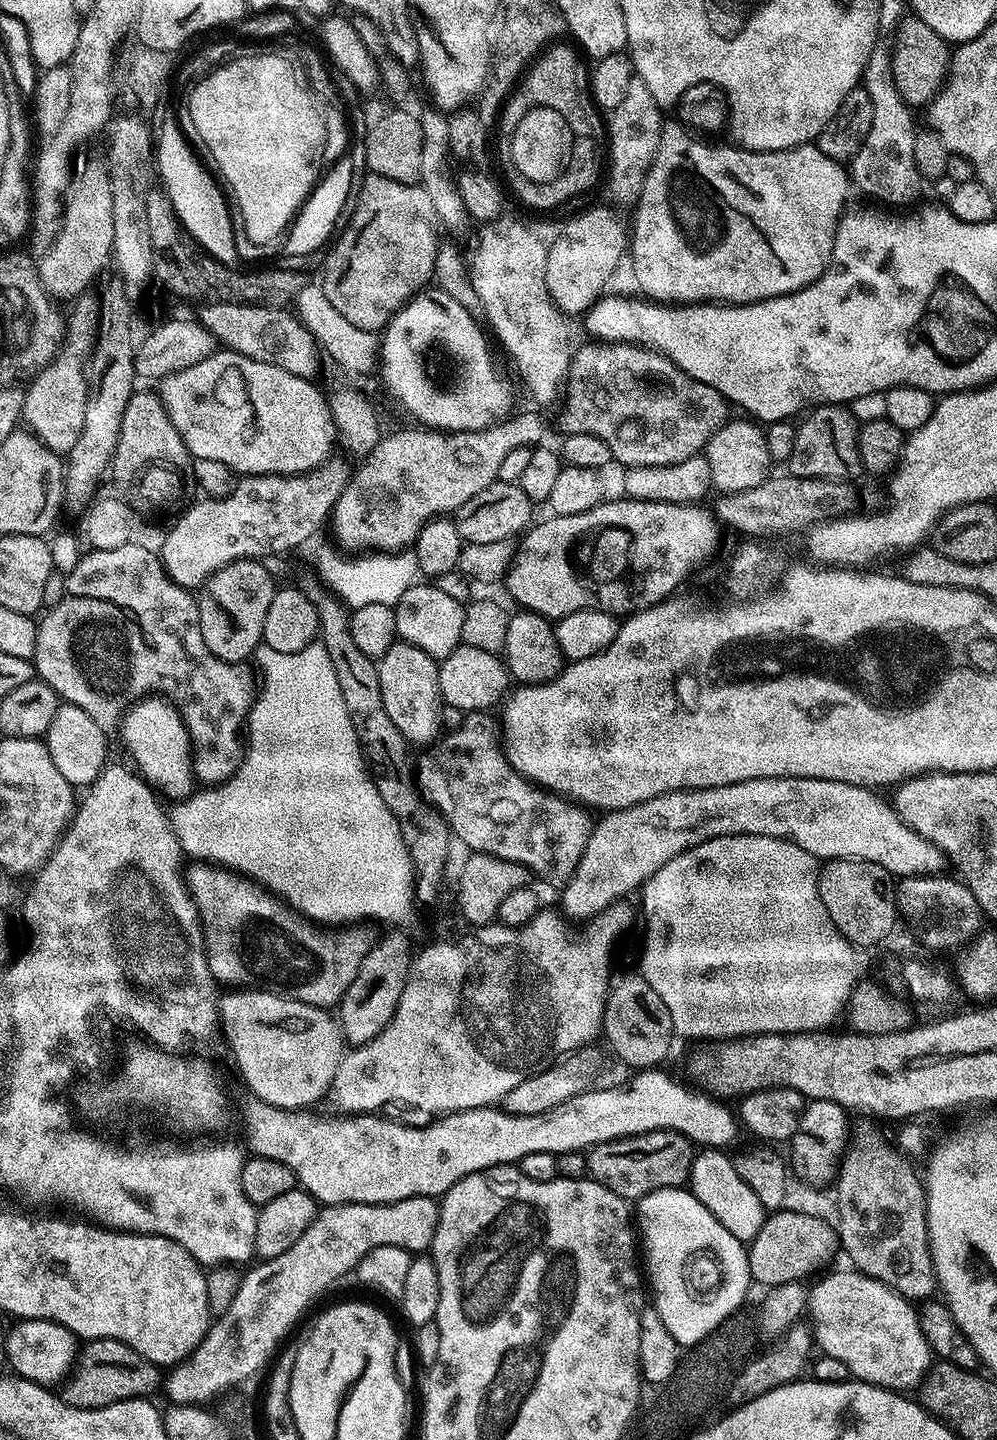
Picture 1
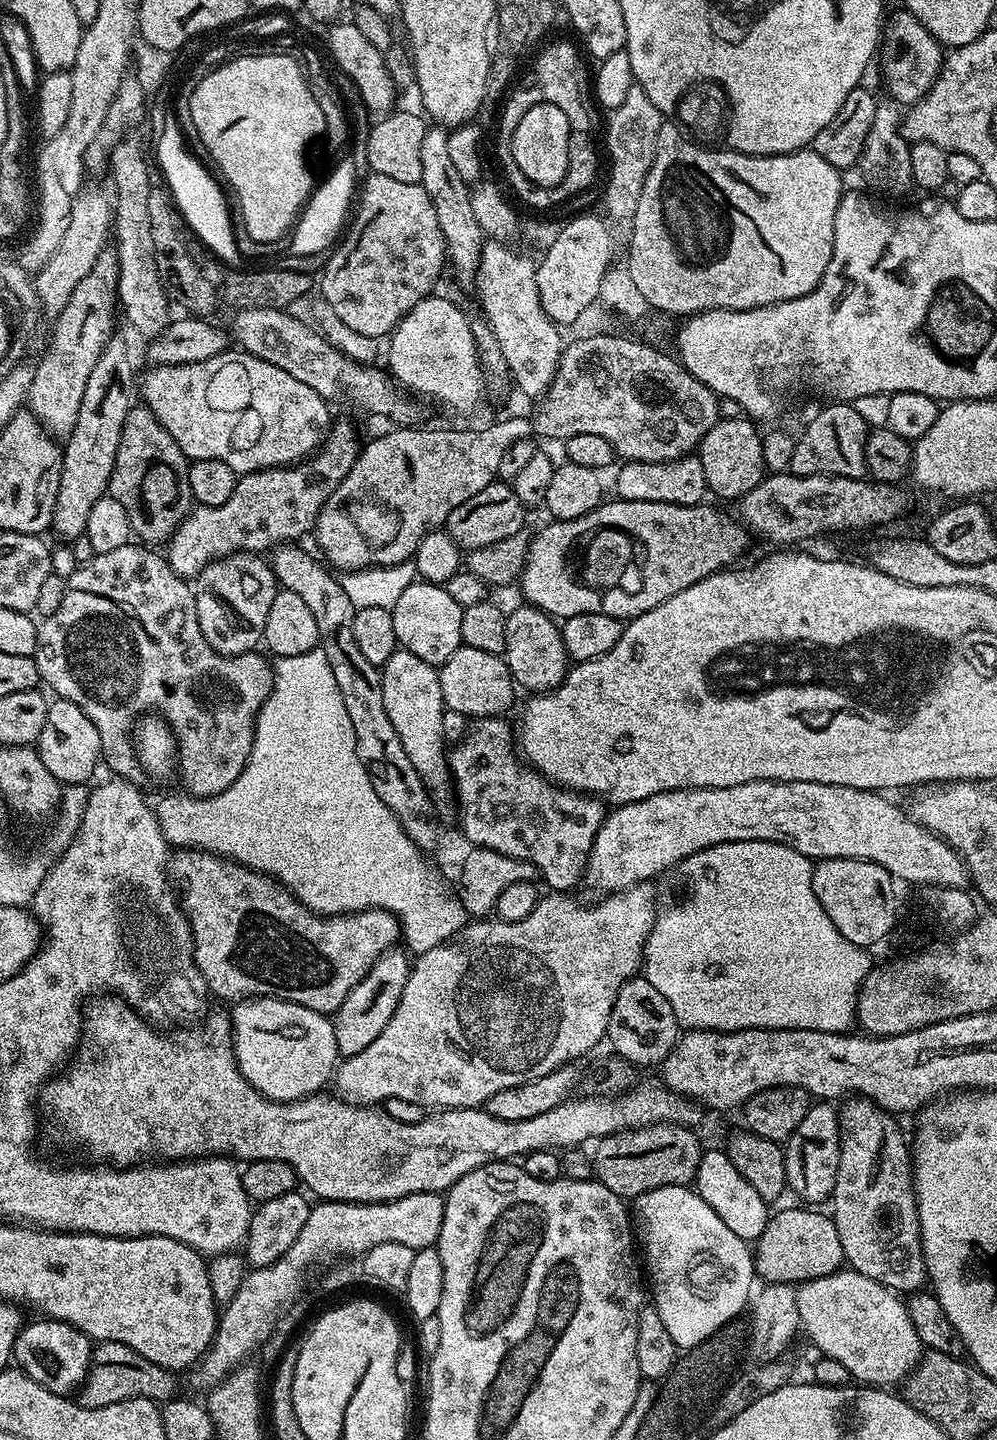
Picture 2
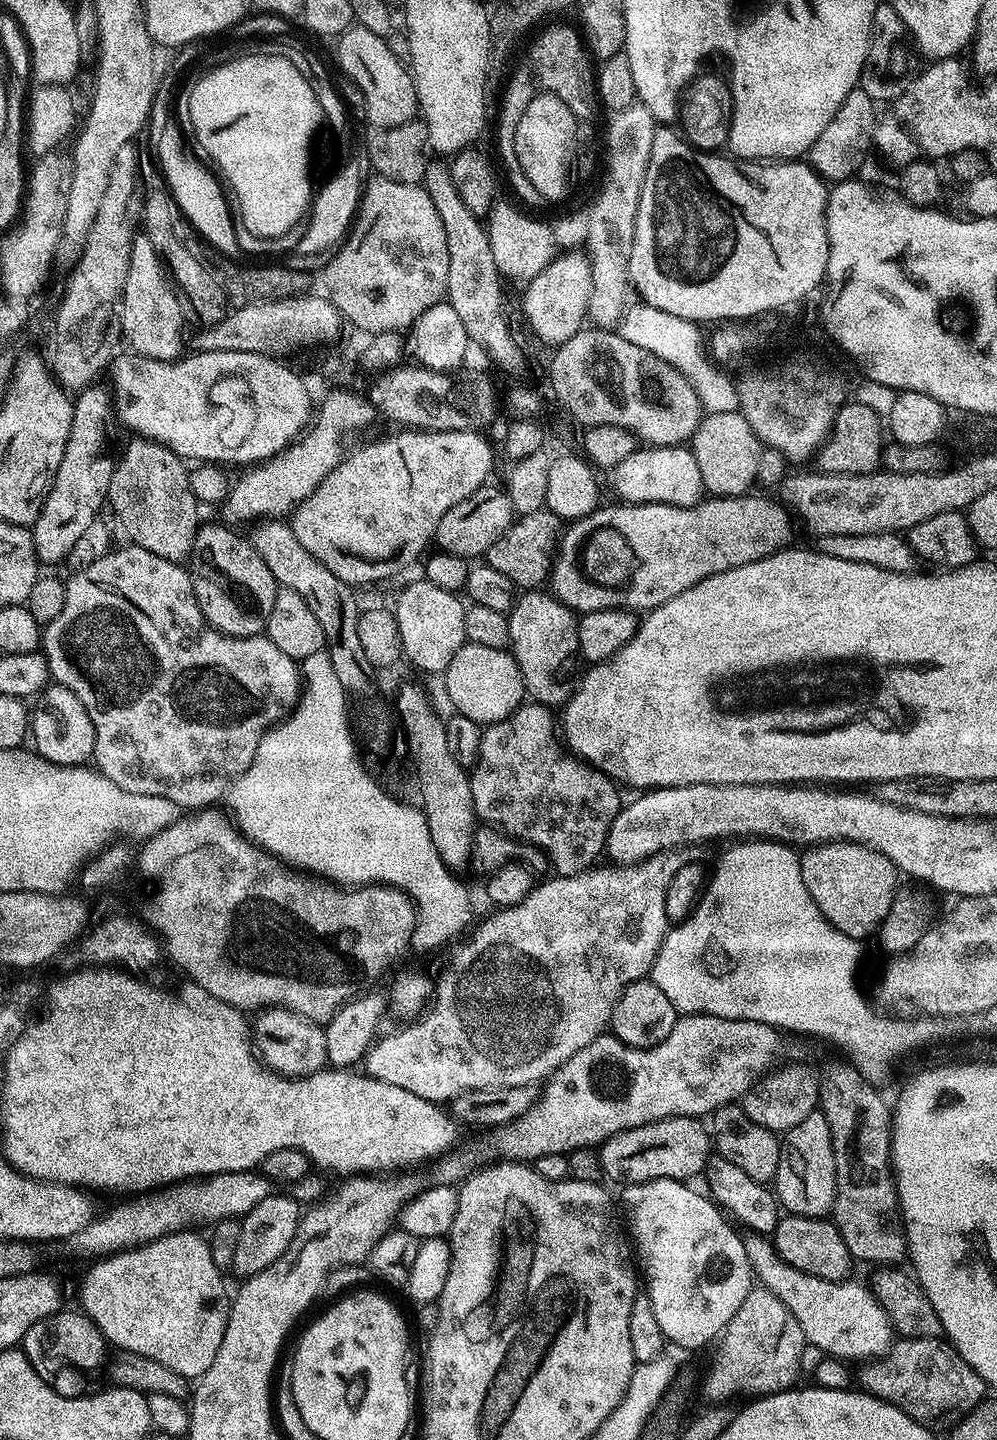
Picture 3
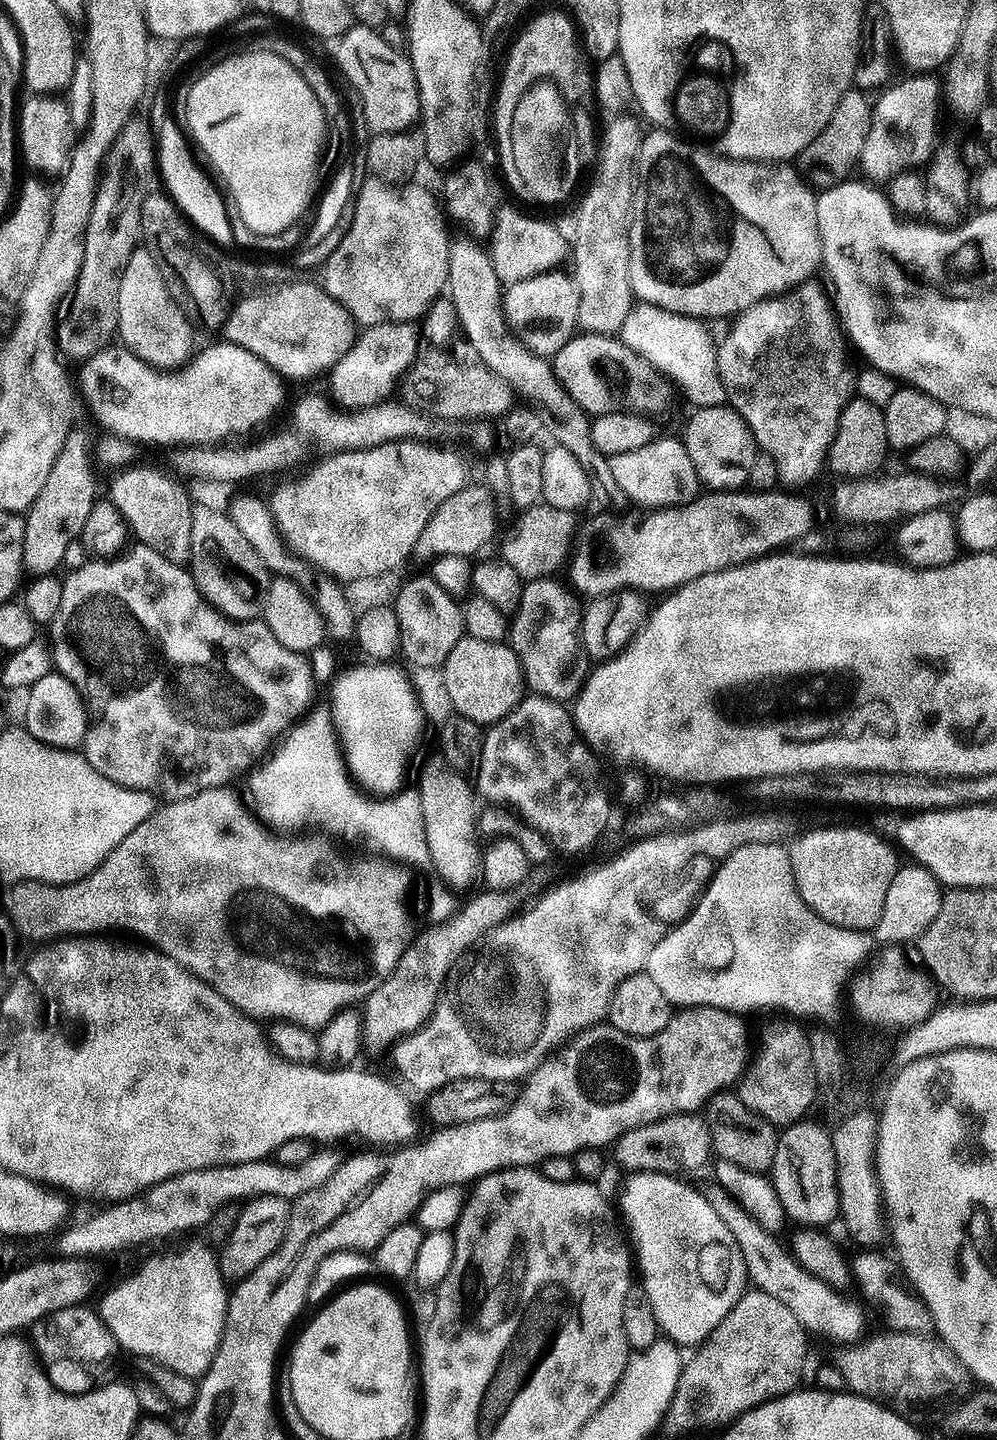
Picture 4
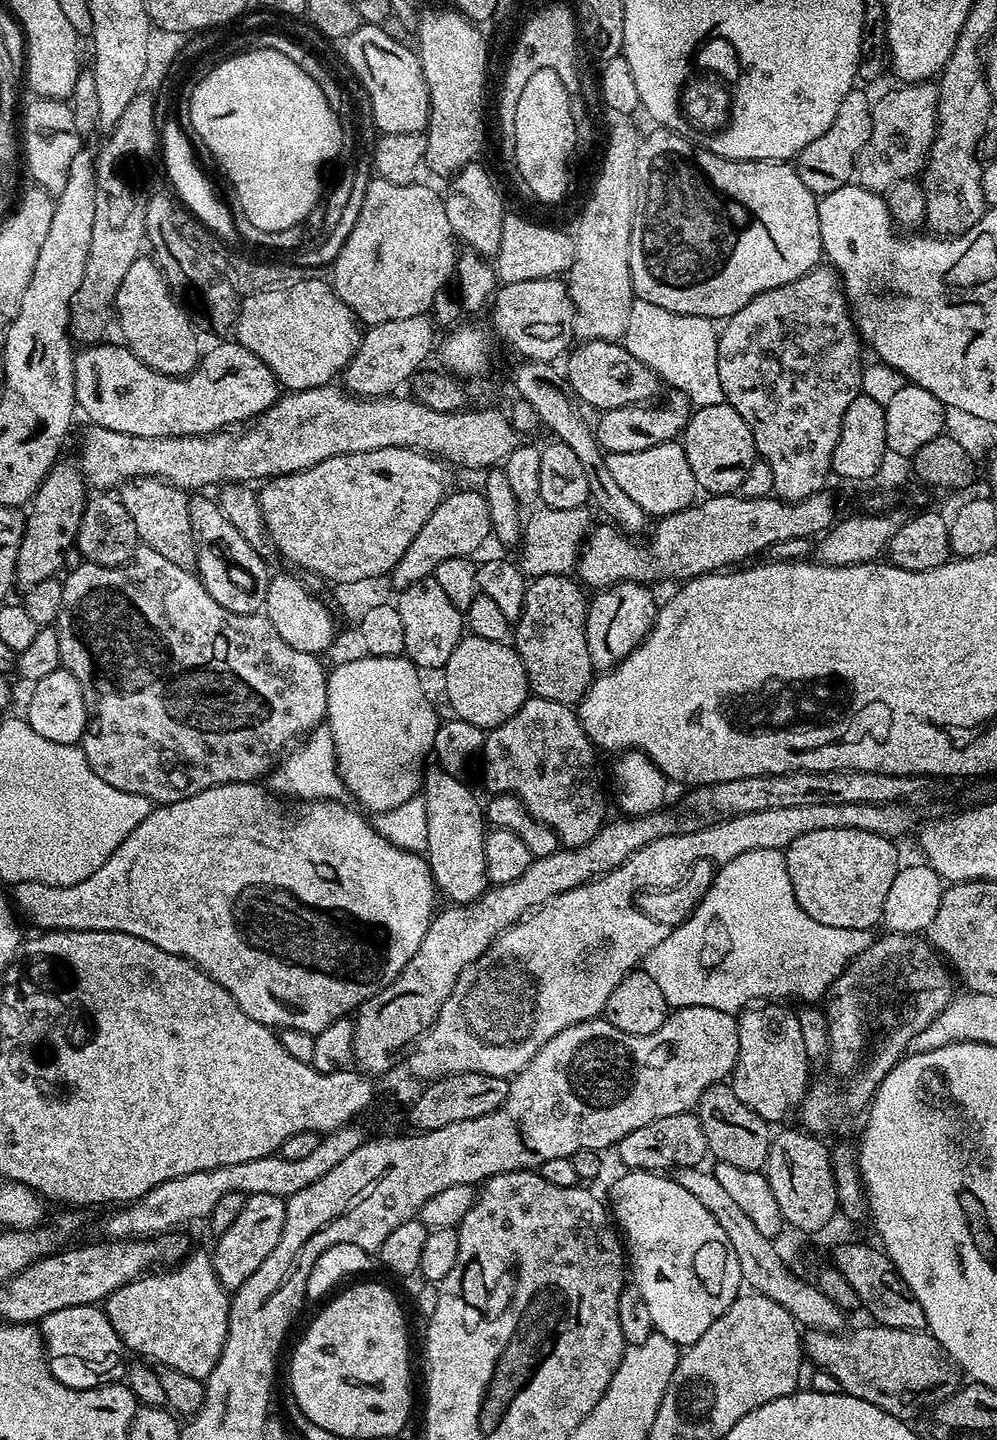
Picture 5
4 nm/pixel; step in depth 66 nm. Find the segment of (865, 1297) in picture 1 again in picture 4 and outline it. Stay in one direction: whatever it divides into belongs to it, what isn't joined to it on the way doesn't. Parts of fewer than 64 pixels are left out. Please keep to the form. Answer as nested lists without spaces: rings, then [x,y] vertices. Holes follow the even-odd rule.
[[[712,1186],[706,1195],[710,1206],[714,1206],[714,1214],[726,1222],[726,1230],[734,1234],[734,1242],[738,1242],[738,1250],[742,1254],[742,1262],[748,1271],[748,1279],[753,1289],[770,1294],[770,1298],[778,1298],[794,1318],[803,1326],[804,1331],[813,1337],[821,1336],[824,1340],[833,1340],[840,1346],[852,1346],[861,1339],[864,1332],[865,1309],[855,1304],[841,1289],[832,1288],[826,1282],[814,1278],[792,1257],[791,1251],[776,1241],[777,1237],[766,1231],[724,1188]]]

